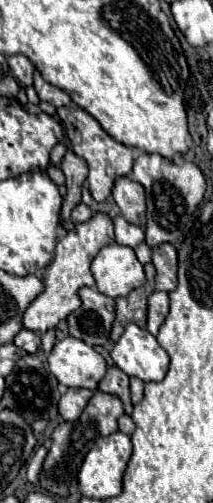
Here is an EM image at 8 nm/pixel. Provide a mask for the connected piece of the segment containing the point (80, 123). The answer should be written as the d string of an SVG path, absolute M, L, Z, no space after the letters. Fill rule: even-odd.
M60 108L58 110L60 120L66 124L66 132L70 138L70 148L76 156L84 158L88 164L88 184L90 184L90 192L94 196L94 200L104 202L110 196L112 184L116 176L126 176L132 172L132 164L134 164L134 152L132 148L116 142L112 136L108 136L102 126L88 114L82 112L80 108Z

